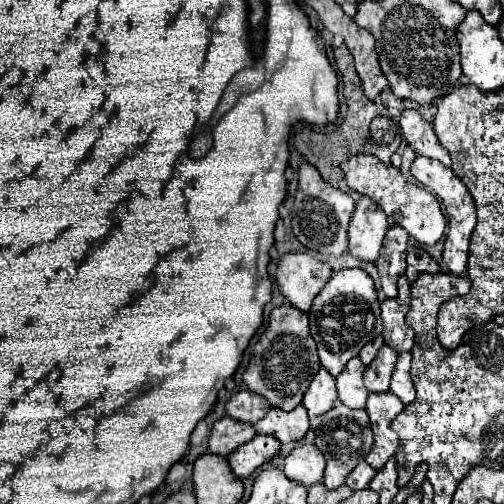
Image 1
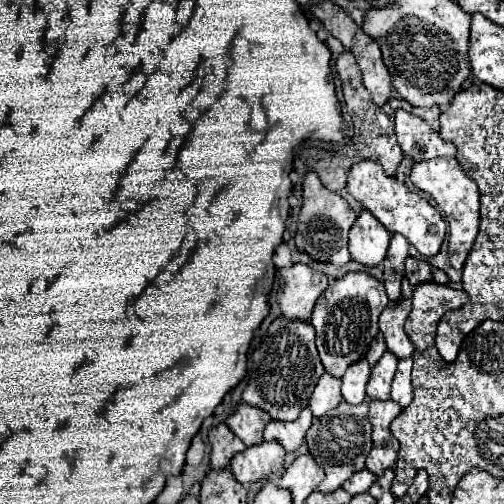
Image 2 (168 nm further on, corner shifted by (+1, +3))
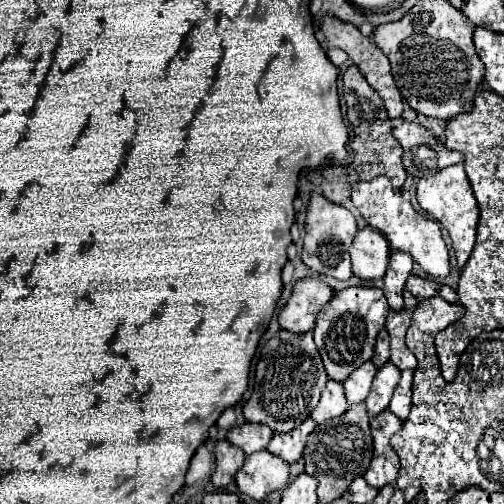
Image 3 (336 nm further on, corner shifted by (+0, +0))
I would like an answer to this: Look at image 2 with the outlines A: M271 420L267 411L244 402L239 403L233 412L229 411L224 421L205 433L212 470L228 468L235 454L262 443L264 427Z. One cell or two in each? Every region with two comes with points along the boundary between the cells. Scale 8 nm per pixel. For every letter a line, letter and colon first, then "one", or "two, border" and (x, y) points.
A: two, border (223, 421), (234, 433), (246, 446)

